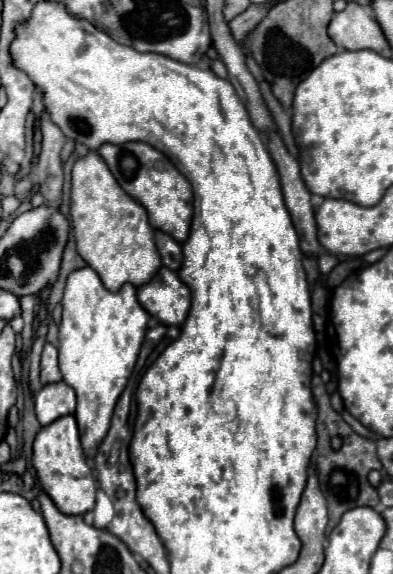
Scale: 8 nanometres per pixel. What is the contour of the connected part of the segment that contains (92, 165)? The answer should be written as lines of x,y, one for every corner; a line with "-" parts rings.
88,152
74,162
70,222
78,254
98,272
102,284
112,292
120,290
126,282
138,288
148,276
154,276
156,268
162,266
154,246
154,230
148,224
144,206
120,188
98,152

